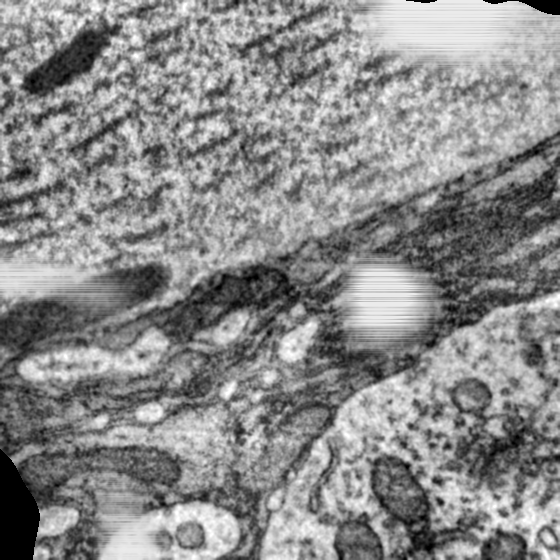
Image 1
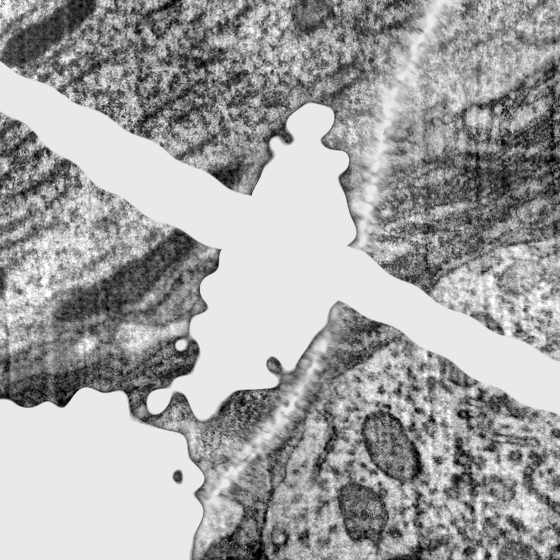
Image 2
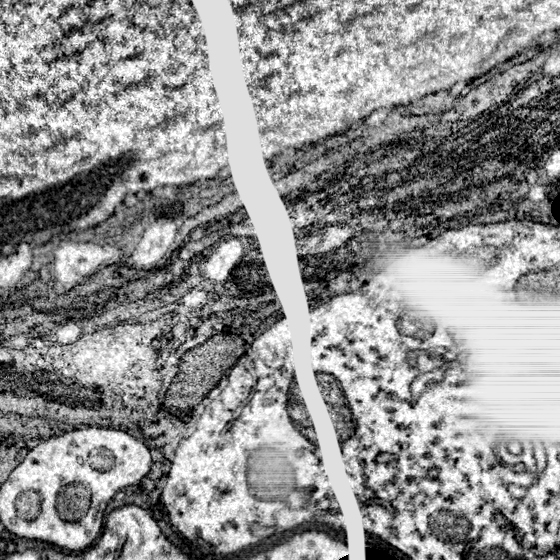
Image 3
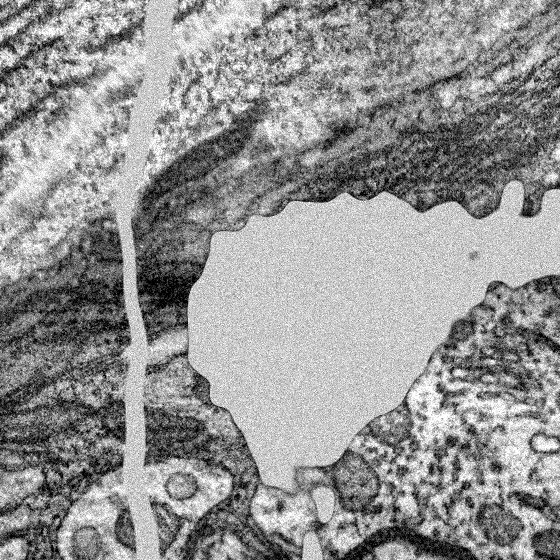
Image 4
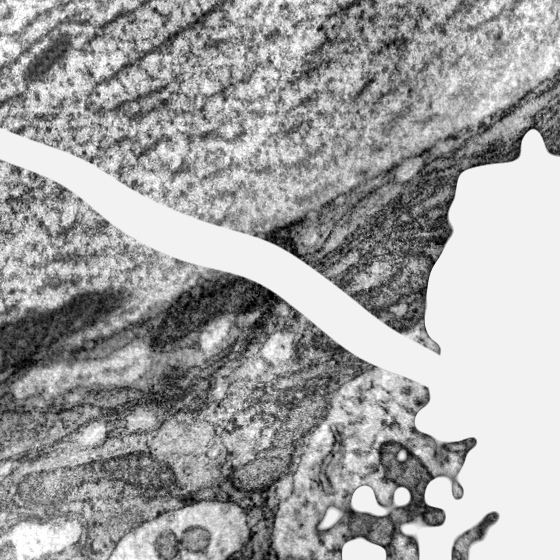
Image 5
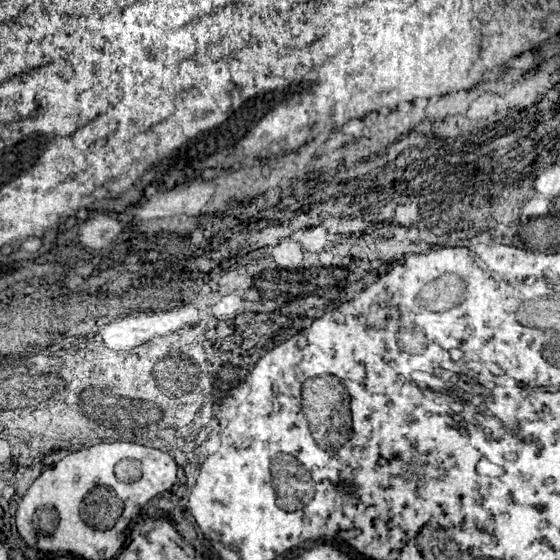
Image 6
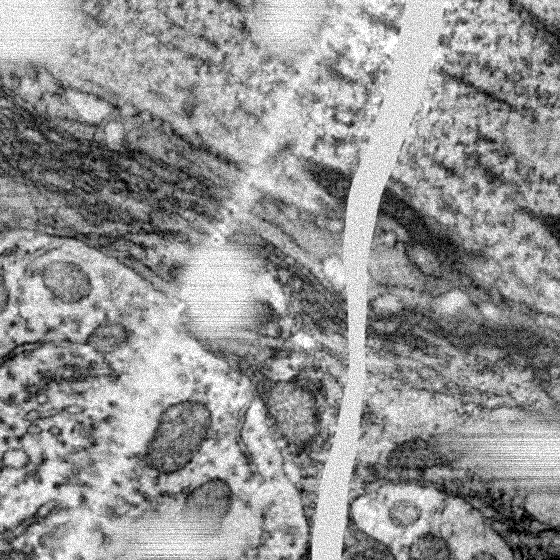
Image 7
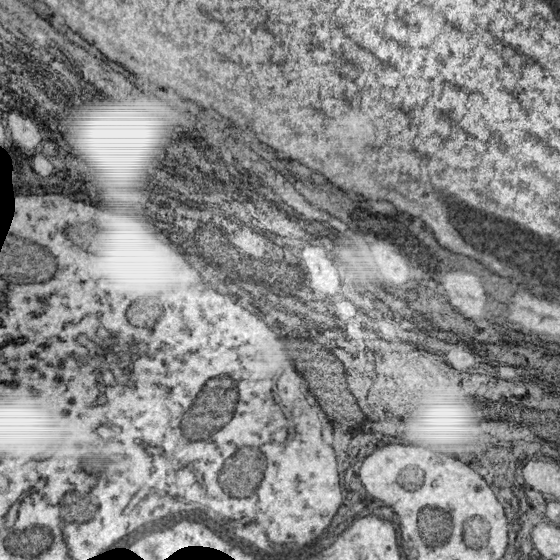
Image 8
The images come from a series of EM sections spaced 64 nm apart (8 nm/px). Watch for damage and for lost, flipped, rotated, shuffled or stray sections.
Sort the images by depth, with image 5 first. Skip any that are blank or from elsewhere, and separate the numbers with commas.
5, 1, 8, 3, 2, 7, 4, 6

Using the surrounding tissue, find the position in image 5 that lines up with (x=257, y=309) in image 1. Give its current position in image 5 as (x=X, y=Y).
(x=239, y=311)

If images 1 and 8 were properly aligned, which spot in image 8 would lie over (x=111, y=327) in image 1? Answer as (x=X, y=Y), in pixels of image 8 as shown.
(x=508, y=278)

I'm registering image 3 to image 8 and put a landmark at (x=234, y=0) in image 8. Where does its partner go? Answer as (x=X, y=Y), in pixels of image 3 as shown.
(x=368, y=2)

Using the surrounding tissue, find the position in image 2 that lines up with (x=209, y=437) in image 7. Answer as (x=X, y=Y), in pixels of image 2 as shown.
(x=360, y=444)

